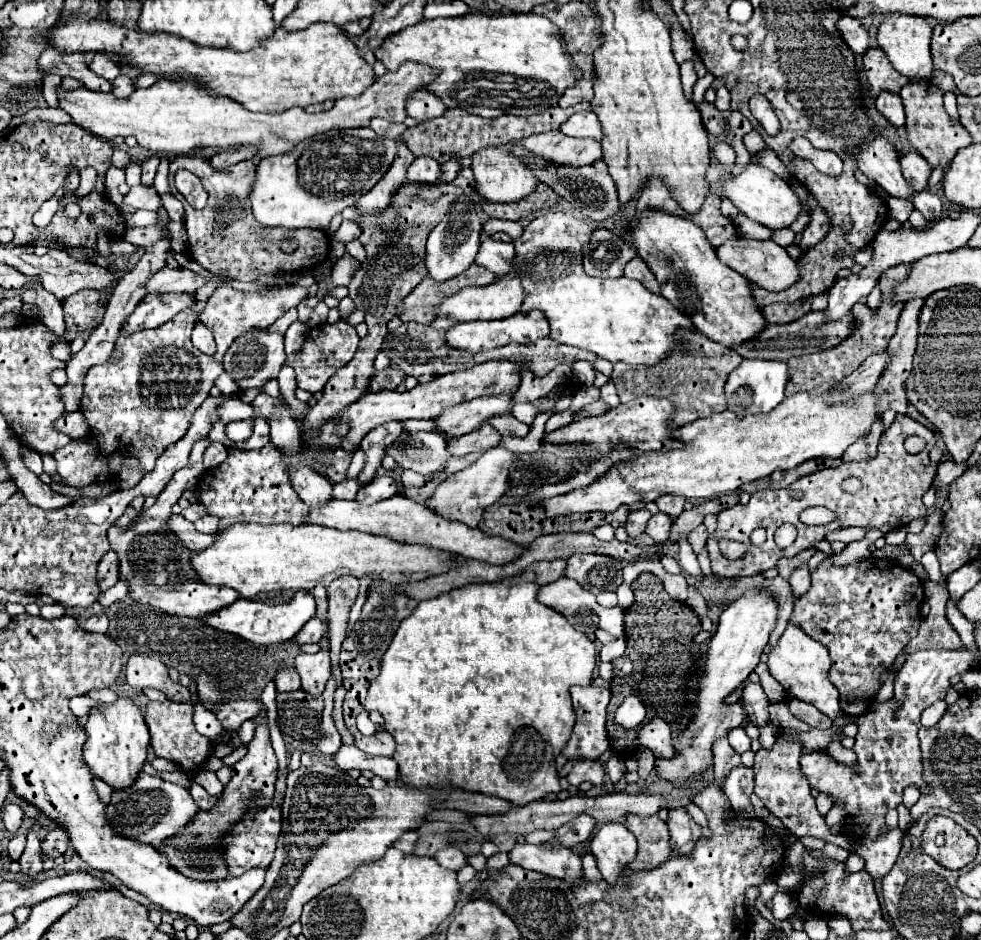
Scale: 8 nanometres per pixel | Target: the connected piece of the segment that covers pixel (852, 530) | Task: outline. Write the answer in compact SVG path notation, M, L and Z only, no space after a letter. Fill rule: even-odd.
M845 527L839 531L833 531L827 535L827 541L843 541L843 543L851 543L851 541L859 541L865 537L865 529L863 527Z

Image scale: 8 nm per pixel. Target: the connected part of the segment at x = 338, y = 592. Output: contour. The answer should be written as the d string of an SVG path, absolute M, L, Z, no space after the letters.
M353 575L337 577L327 587L327 599L329 599L329 619L331 619L331 631L329 631L329 645L331 645L331 671L337 679L337 685L341 685L341 673L339 673L339 649L345 639L345 625L349 609L357 597L359 579Z

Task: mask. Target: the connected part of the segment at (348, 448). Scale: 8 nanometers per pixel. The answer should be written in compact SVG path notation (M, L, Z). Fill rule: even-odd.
M487 361L481 365L475 365L473 369L465 371L455 371L449 375L437 377L437 381L429 381L425 385L417 385L411 391L399 393L399 391L365 391L361 399L355 403L347 405L341 411L341 423L349 427L347 435L341 441L341 449L345 453L355 453L359 449L361 439L377 425L383 425L387 421L405 421L405 419L433 419L441 415L445 409L453 405L461 405L465 401L471 401L475 397L485 397L485 395L497 395L497 393L515 393L521 383L521 367L515 367L509 361Z

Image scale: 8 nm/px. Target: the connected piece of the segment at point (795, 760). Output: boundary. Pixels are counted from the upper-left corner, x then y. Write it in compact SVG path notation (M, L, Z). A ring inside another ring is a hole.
M777 739L771 749L759 749L755 755L755 795L765 803L765 807L777 815L783 825L791 831L795 831L799 837L803 835L813 835L821 837L826 842L833 843L843 849L852 850L844 835L836 836L829 833L829 827L825 825L825 819L819 815L815 807L815 799L811 797L811 787L809 781L805 781L801 769L799 769L799 759L801 759L801 749L803 743L799 739Z

